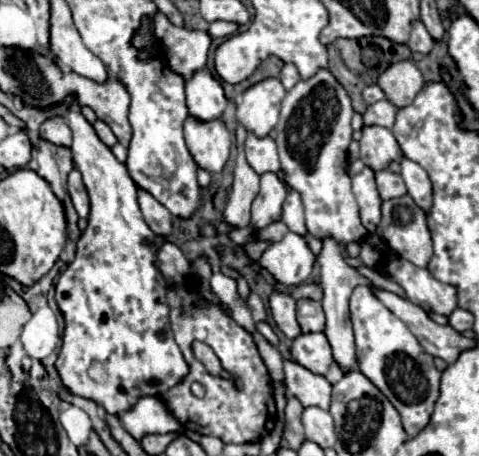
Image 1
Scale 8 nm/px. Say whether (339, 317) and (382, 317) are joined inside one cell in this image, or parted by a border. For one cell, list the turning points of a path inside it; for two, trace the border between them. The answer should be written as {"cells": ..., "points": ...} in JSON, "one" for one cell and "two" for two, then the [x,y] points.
{"cells":"two","points":[[358,368],[348,302],[355,287],[366,285],[372,288]]}

